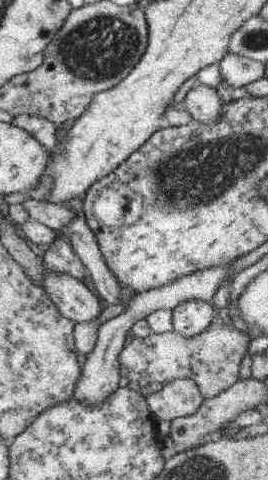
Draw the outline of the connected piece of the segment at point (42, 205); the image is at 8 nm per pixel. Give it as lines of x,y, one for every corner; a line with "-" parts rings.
27,196
22,203
32,220
53,229
57,234
70,225
76,215
71,206
54,205
47,201
35,200

